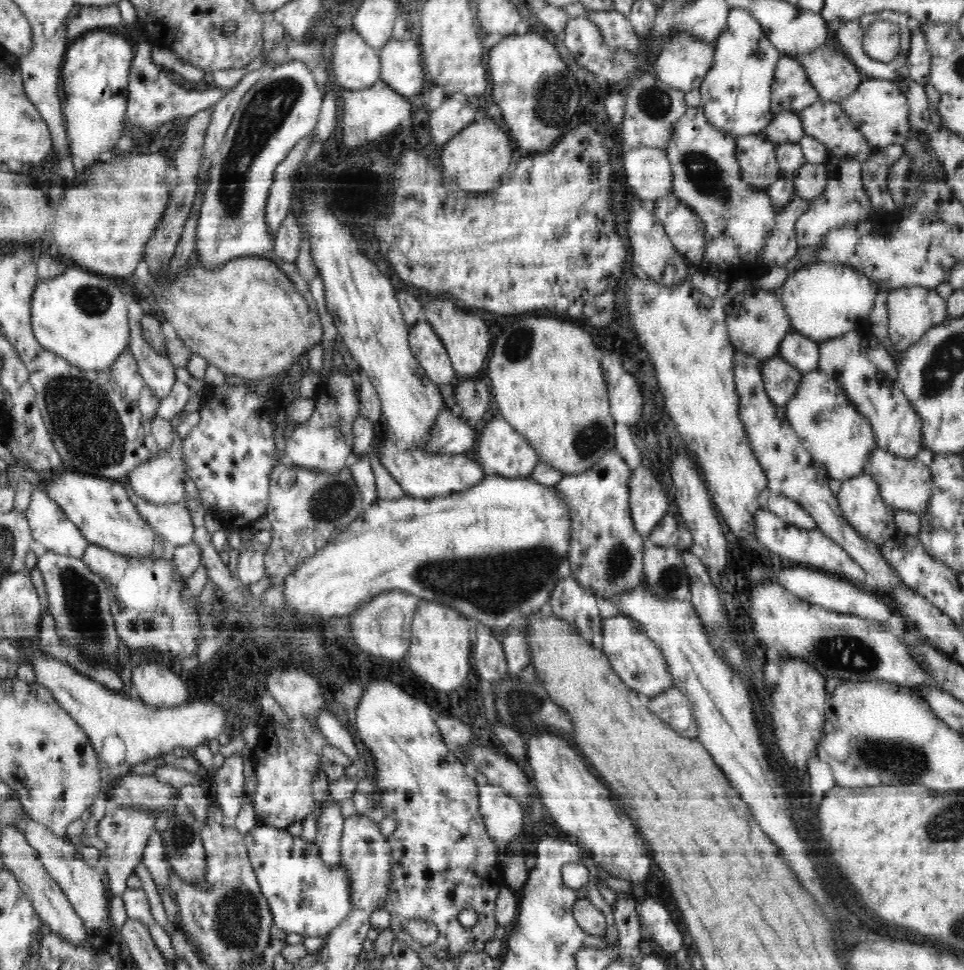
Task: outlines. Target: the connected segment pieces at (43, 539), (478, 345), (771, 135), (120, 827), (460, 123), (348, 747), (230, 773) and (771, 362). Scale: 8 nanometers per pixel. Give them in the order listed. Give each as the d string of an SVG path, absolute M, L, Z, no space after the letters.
M32 485L28 509L25 511L33 539L48 551L82 558L89 540L68 520L64 511L38 485Z
M438 299L438 302L428 304L426 308L422 308L421 314L421 319L430 324L435 336L438 336L439 340L442 341L443 348L450 355L450 362L456 374L473 378L478 370L484 368L488 350L494 341L484 321L472 316L472 314L464 314L464 310L459 310L456 304L448 302L448 299Z
M780 112L773 114L770 125L764 129L765 136L777 146L780 144L799 144L805 136L798 112Z
M119 806L112 815L107 815L96 825L95 834L106 844L101 858L101 870L108 876L110 894L121 896L127 889L127 879L134 874L136 864L143 862L143 850L154 828L156 816L141 808Z
M456 98L442 101L434 112L429 112L430 133L434 143L446 146L452 138L476 122L476 112L477 110L466 106Z
M322 710L316 716L316 728L320 730L320 734L330 742L334 747L337 747L344 754L358 760L358 750L356 749L356 742L350 735L348 728L343 726L342 722L336 718L334 714Z
M240 752L231 757L226 757L222 766L213 772L213 792L217 794L221 805L223 816L227 822L236 820L240 808L242 808L242 797L245 793L244 787L244 765Z
M780 354L768 358L762 365L763 388L774 405L785 405L794 397L802 376L802 371Z

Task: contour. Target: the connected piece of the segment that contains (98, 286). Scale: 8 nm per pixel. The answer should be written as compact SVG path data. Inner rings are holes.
M68 268L54 278L40 279L35 284L30 300L31 332L39 346L80 369L102 371L128 349L130 328L128 327L128 304L122 290L111 279L80 268Z

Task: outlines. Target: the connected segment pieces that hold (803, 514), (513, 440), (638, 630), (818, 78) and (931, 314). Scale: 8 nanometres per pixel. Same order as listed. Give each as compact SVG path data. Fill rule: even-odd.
M767 492L765 507L776 516L802 529L815 529L816 521L796 501L789 500L778 493Z
M496 416L488 421L480 432L477 444L482 463L491 468L495 476L505 480L530 477L539 463L538 453L534 452L534 448L502 417Z
M626 615L604 618L601 622L602 650L611 669L622 679L622 684L645 700L673 686L671 673L663 654L645 633L642 626Z
M820 46L795 58L806 69L822 101L840 102L848 98L865 79L839 46Z
M902 286L894 289L887 298L888 332L890 342L896 351L905 351L918 342L931 327L948 318L946 300L934 288L922 286Z

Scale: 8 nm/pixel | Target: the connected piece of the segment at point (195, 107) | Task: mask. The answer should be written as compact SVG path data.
M146 41L134 43L136 56L130 70L129 101L126 103L126 117L131 123L132 133L145 134L145 139L154 137L154 133L167 122L174 122L177 118L190 118L200 110L214 108L216 103L231 91L215 84L213 87L209 85L206 90L186 90L182 85L172 83L167 77L167 72L152 61L152 47L153 45Z

